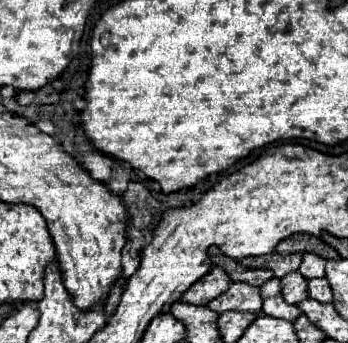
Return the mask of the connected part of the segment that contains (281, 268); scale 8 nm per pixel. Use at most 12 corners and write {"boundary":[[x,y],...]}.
{"boundary":[[300,254],[250,256],[240,260],[248,268],[268,268],[276,278],[296,272]]}

